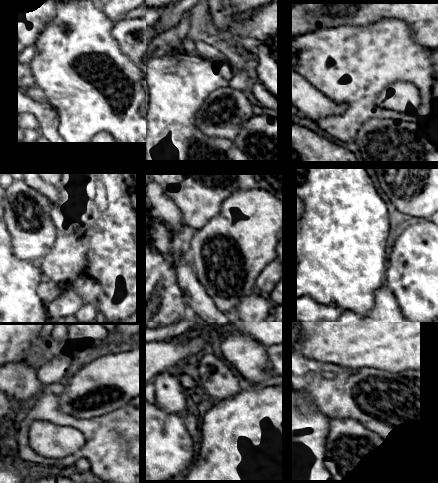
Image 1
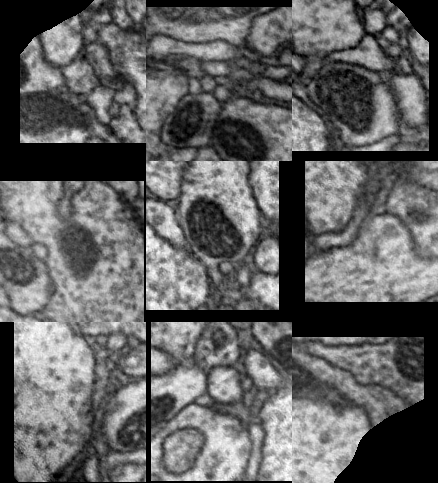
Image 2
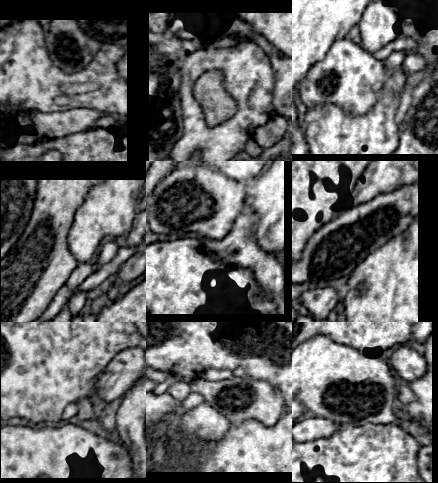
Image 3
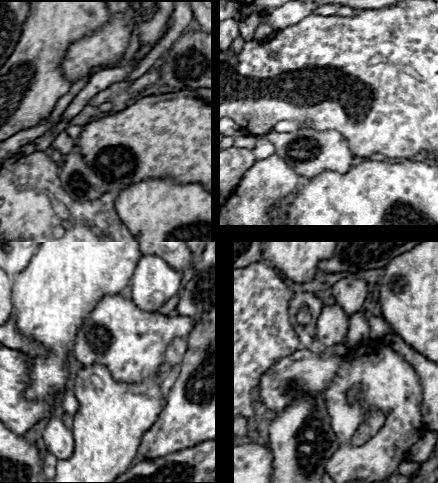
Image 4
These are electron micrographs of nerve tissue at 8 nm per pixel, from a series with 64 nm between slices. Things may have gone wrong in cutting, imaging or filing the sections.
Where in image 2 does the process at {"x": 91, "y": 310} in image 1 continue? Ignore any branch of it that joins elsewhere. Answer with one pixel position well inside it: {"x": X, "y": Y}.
{"x": 117, "y": 343}

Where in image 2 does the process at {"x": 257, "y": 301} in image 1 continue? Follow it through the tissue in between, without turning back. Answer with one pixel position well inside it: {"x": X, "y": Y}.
{"x": 267, "y": 259}

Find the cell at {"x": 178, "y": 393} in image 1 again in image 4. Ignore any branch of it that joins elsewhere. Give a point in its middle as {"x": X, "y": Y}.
{"x": 332, "y": 325}

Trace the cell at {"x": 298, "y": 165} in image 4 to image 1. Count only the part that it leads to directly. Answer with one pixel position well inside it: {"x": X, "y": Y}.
{"x": 26, "y": 217}

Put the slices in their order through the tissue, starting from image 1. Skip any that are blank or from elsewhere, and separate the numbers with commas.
1, 2, 3, 4

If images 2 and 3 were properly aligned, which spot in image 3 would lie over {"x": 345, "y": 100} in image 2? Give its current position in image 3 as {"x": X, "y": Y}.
{"x": 189, "y": 204}

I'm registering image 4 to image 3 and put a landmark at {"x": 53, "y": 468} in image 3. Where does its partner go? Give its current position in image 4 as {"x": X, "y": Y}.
{"x": 417, "y": 200}

